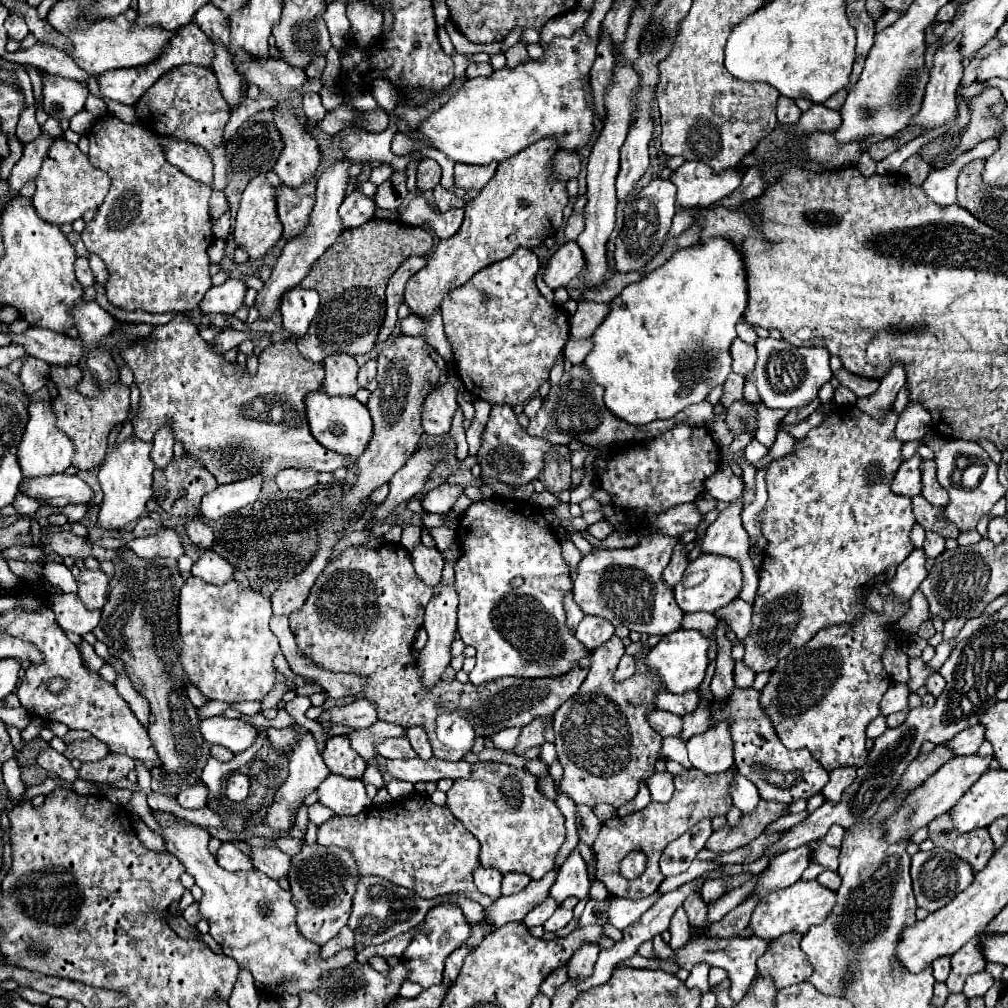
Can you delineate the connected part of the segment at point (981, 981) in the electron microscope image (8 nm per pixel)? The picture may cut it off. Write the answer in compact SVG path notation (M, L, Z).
M979 972L967 978L965 986L963 986L963 994L967 994L967 998L975 998L975 996L983 996L989 988L993 986L993 978L987 972Z

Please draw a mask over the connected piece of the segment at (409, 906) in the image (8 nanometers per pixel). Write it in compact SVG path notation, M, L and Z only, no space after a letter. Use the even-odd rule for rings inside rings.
M363 876L357 886L357 894L353 898L353 912L349 918L349 928L355 932L357 942L365 942L365 946L383 944L397 934L403 934L423 922L425 914L439 904L439 898L423 900L413 890L395 886L379 876Z

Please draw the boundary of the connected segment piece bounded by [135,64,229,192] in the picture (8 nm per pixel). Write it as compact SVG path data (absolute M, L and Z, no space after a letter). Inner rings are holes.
M181 64L165 72L137 102L137 114L141 126L147 126L157 136L175 136L203 146L213 160L213 184L211 190L223 192L227 186L227 158L223 128L229 122L229 106L219 92L219 82L211 68Z

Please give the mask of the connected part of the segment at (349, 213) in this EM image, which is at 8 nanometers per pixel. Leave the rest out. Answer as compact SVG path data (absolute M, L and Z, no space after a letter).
M357 190L351 192L339 206L339 216L345 228L361 226L363 222L373 218L373 212L375 212L375 202L371 198L363 198L363 194L359 194Z

